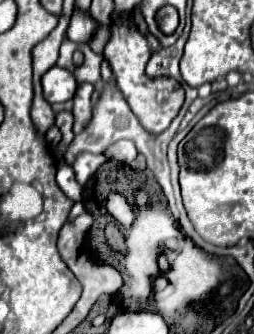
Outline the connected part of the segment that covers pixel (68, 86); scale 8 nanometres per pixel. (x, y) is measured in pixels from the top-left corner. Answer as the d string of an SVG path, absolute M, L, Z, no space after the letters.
M53 66L49 72L43 74L41 84L43 84L43 96L49 104L55 102L67 102L75 94L75 76L59 66Z

